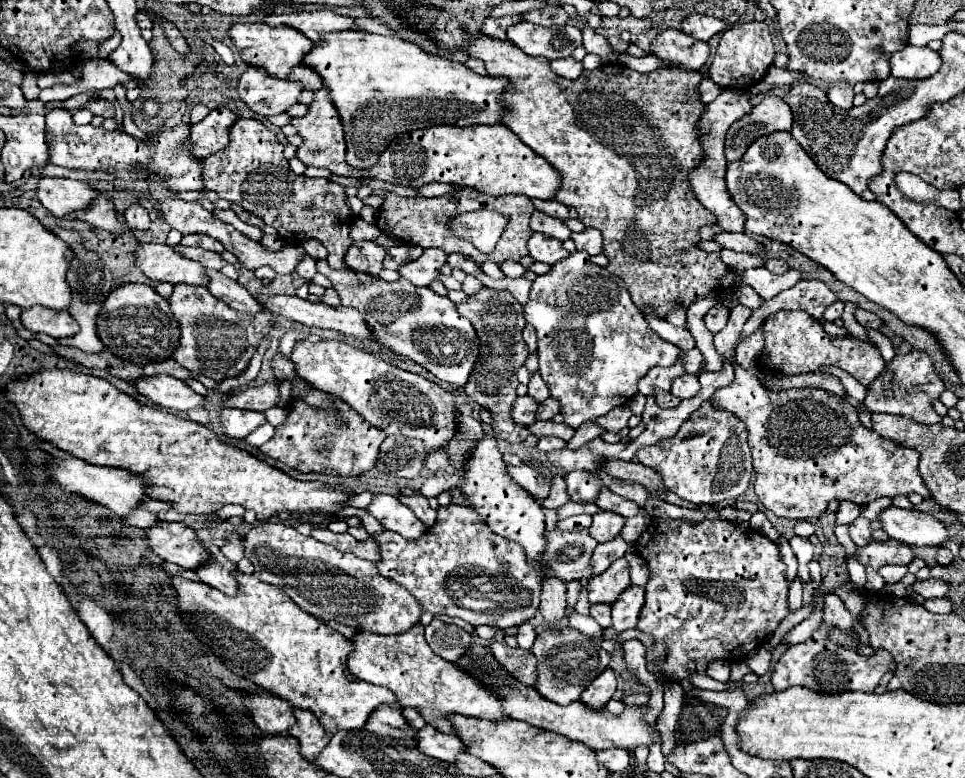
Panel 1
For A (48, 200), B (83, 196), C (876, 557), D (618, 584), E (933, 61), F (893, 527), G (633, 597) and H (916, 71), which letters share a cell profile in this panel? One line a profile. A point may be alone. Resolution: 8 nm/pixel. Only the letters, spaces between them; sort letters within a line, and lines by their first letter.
A B
C
D
E H
F
G

